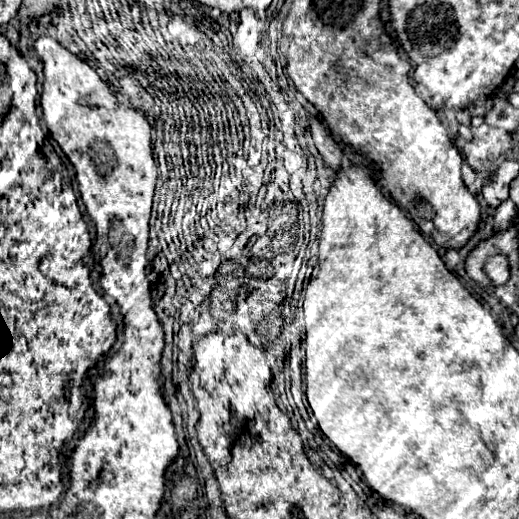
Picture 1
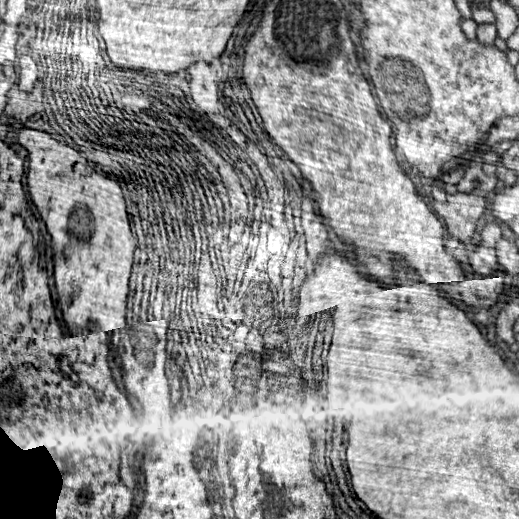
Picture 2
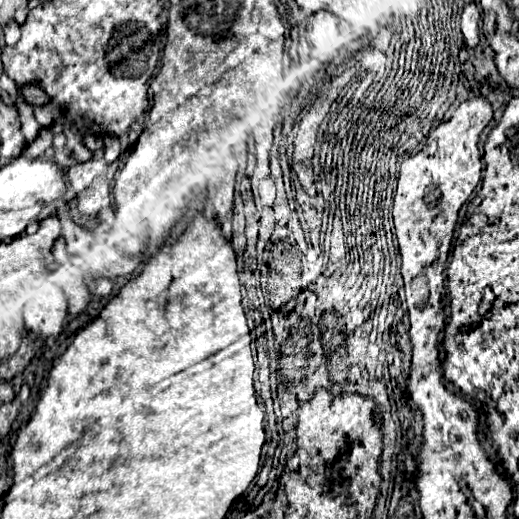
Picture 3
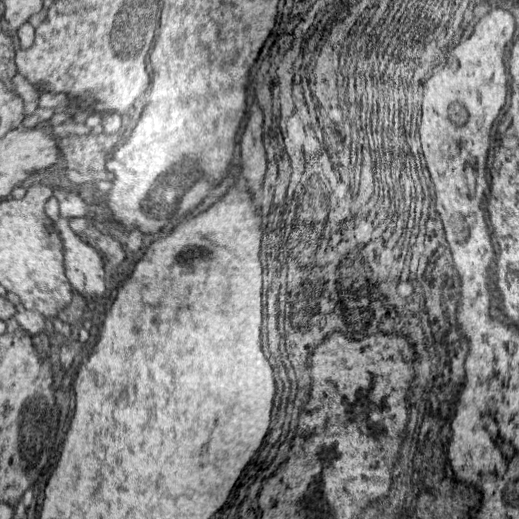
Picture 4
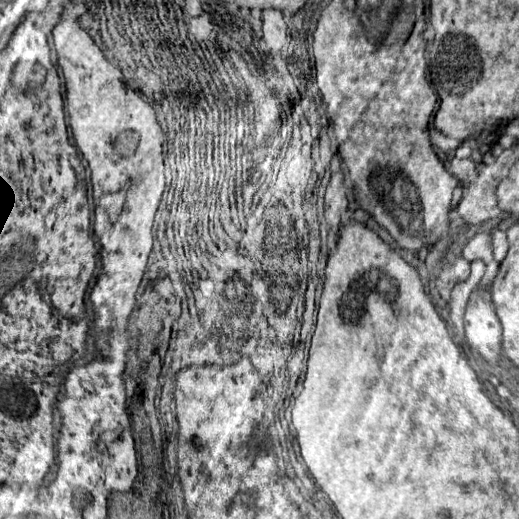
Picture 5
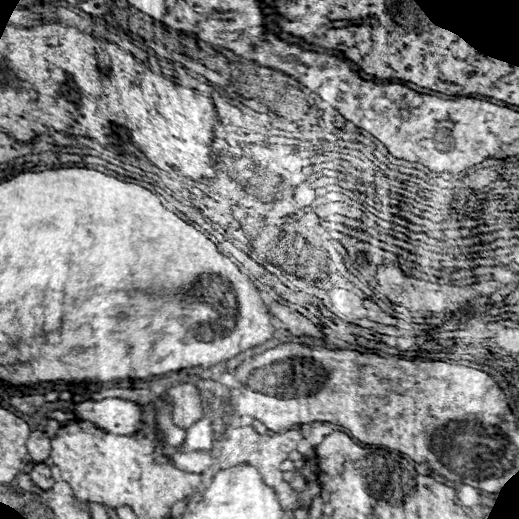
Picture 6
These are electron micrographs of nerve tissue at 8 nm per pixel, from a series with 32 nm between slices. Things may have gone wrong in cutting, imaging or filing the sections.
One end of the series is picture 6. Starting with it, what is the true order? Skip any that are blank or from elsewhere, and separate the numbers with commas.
6, 5, 4, 3, 2, 1

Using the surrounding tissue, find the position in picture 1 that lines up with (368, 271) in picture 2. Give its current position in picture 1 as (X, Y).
(388, 195)

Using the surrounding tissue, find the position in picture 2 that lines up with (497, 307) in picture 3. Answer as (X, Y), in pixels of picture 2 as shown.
(61, 382)

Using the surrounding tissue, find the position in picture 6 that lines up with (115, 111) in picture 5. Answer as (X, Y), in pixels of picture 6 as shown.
(473, 140)

